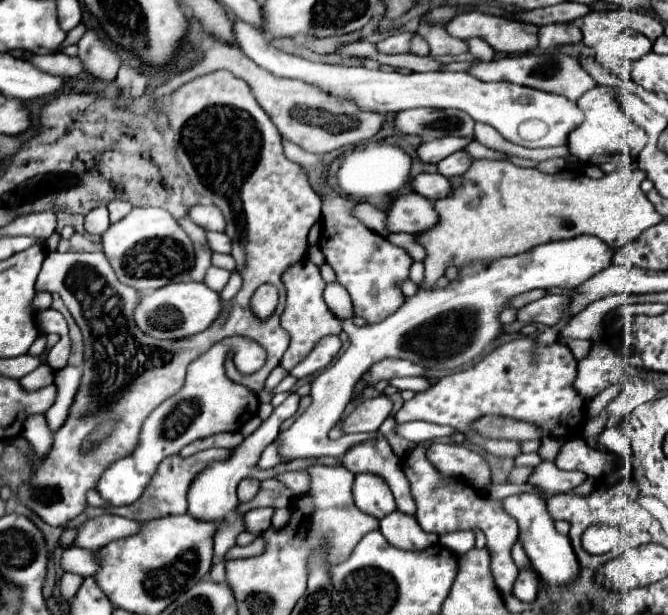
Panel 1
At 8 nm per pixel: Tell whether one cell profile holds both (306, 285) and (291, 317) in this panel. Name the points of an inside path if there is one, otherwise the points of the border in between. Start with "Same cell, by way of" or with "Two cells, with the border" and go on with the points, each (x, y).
Same cell, by way of (299, 302)

